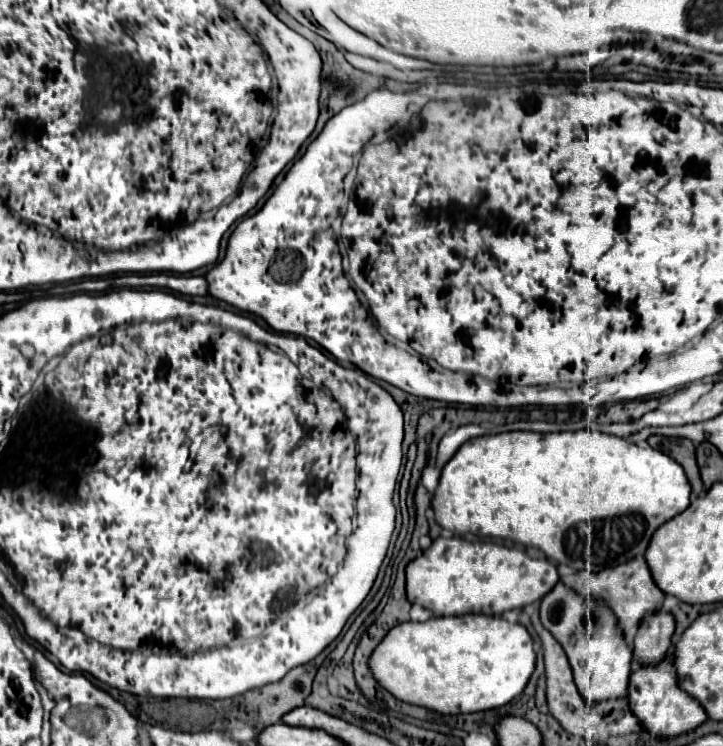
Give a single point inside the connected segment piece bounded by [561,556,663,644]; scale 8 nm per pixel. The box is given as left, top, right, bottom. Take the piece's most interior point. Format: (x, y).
(629, 590)

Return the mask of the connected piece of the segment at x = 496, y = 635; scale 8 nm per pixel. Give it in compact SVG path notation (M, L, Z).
M465 614L465 616L433 616L427 622L403 622L389 630L383 642L375 648L369 660L369 668L377 682L389 690L395 698L411 702L441 714L467 714L505 706L517 698L537 662L533 638L523 624L511 624L501 616Z

